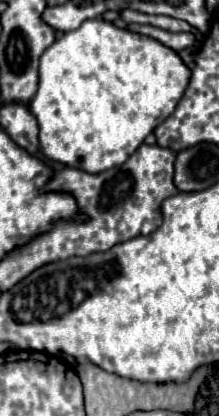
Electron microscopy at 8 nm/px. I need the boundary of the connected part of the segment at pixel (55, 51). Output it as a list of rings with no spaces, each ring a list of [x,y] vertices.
[[[87,19],[79,29],[65,33],[61,39],[57,39],[51,47],[45,49],[45,53],[41,55],[41,65],[39,65],[39,89],[35,93],[35,97],[29,101],[33,115],[39,121],[39,143],[41,149],[45,153],[45,157],[53,159],[53,161],[61,161],[69,167],[79,167],[87,173],[101,173],[107,171],[111,167],[117,167],[121,163],[127,161],[127,157],[145,141],[145,137],[167,119],[167,115],[171,115],[171,111],[175,111],[179,99],[183,99],[183,91],[187,91],[187,83],[191,79],[191,69],[183,63],[183,59],[179,57],[177,51],[171,51],[171,47],[163,47],[163,43],[159,43],[157,39],[151,39],[147,35],[139,35],[127,29],[121,29],[109,21],[101,21],[101,19]]]

